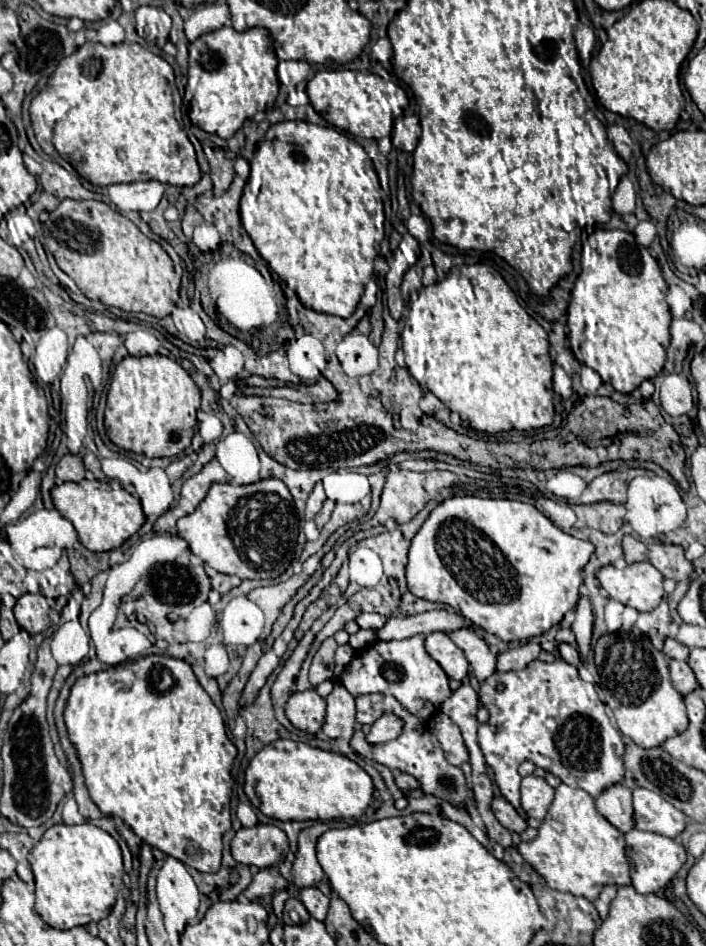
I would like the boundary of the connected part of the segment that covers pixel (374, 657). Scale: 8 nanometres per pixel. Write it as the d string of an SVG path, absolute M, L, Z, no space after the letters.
M414 635L402 641L376 641L370 647L354 651L352 661L340 675L340 683L354 695L364 693L388 693L398 699L398 703L410 711L414 717L428 721L440 711L444 699L450 697L448 677L442 667L426 653L424 635Z

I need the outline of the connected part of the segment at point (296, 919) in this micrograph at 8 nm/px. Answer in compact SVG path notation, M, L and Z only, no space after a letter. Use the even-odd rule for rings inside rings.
M288 899L286 901L286 907L284 907L284 921L286 923L292 923L292 925L296 925L296 923L304 923L304 921L308 921L310 919L310 915L308 915L308 911L304 909L304 905L302 903L298 903L298 899Z

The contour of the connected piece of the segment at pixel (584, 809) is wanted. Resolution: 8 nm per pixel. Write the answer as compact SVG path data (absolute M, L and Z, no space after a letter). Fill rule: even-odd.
M558 785L554 801L538 827L538 835L518 845L520 855L542 875L542 879L558 891L582 895L588 901L598 899L604 885L630 885L630 863L626 857L624 833L618 831L608 819L604 819L594 799L568 785Z

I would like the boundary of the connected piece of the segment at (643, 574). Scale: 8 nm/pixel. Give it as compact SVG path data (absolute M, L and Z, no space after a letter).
M632 563L624 569L606 565L598 569L596 577L610 599L634 607L636 611L654 611L664 597L664 577L650 563Z

